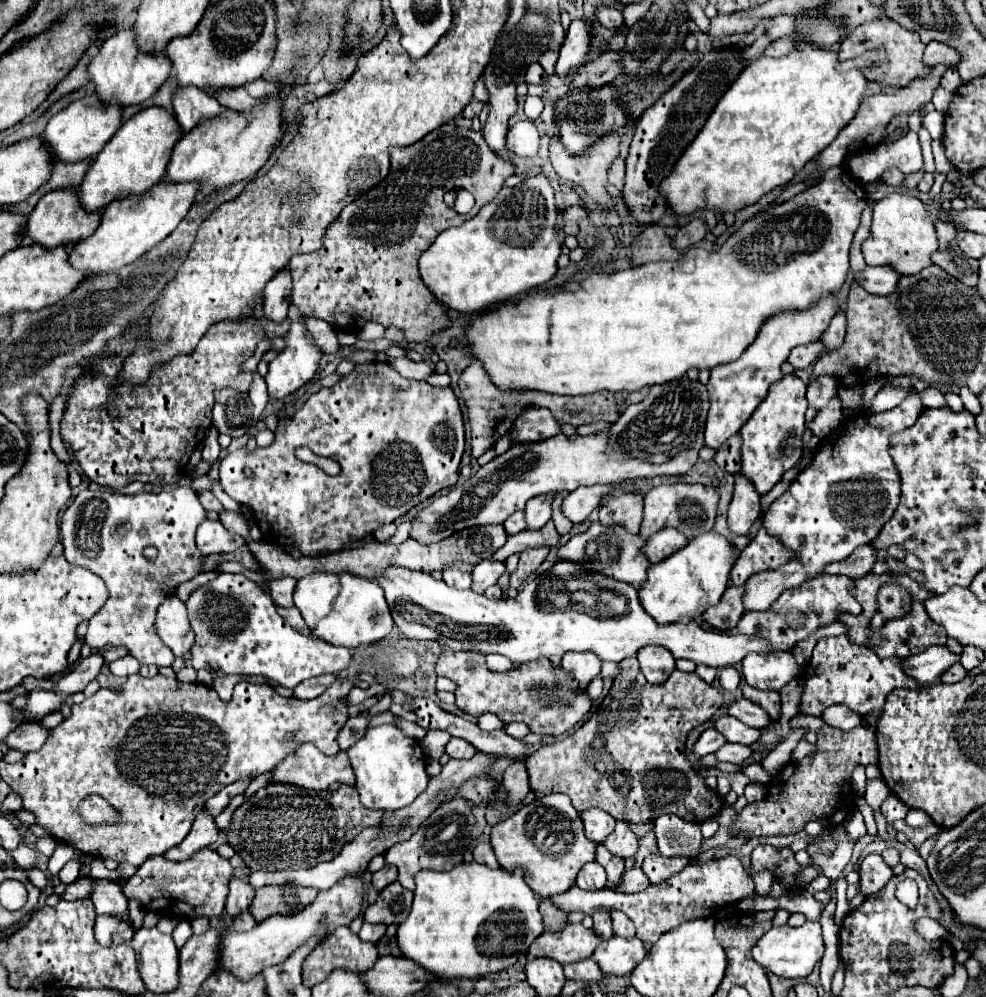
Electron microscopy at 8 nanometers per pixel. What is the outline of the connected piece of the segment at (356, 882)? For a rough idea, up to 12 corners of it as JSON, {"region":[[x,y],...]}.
{"region":[[364,871],[320,891],[296,915],[222,935],[220,967],[252,979],[284,963],[320,923],[350,925]]}

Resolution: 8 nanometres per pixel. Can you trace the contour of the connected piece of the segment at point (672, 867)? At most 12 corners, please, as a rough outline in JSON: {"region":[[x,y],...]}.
{"region":[[662,857],[644,859],[642,869],[650,883],[662,883],[680,873],[690,859]]}

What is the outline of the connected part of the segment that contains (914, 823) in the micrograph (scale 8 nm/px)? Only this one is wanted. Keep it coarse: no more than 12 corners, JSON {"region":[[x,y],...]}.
{"region":[[910,809],[904,821],[910,827],[924,827],[932,819],[924,811]]}

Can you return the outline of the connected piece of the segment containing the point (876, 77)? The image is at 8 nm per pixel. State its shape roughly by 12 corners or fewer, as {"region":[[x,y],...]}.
{"region":[[868,21],[840,43],[838,59],[884,49],[864,69],[882,87],[930,73],[924,43],[896,21]]}

